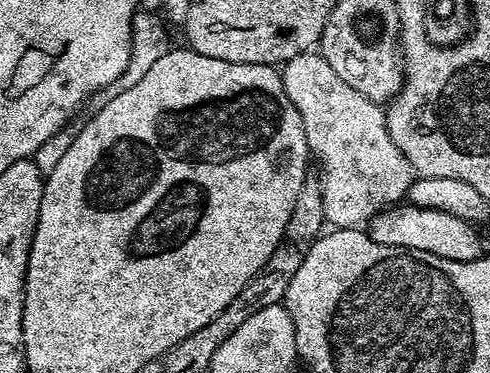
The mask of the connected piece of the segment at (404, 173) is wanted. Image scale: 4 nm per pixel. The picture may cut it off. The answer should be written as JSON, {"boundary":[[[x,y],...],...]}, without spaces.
{"boundary":[[[319,53],[296,55],[279,74],[291,105],[303,121],[310,156],[321,166],[319,182],[326,224],[357,229],[385,208],[400,204],[408,196],[415,172],[391,141],[384,110],[351,89]]]}

